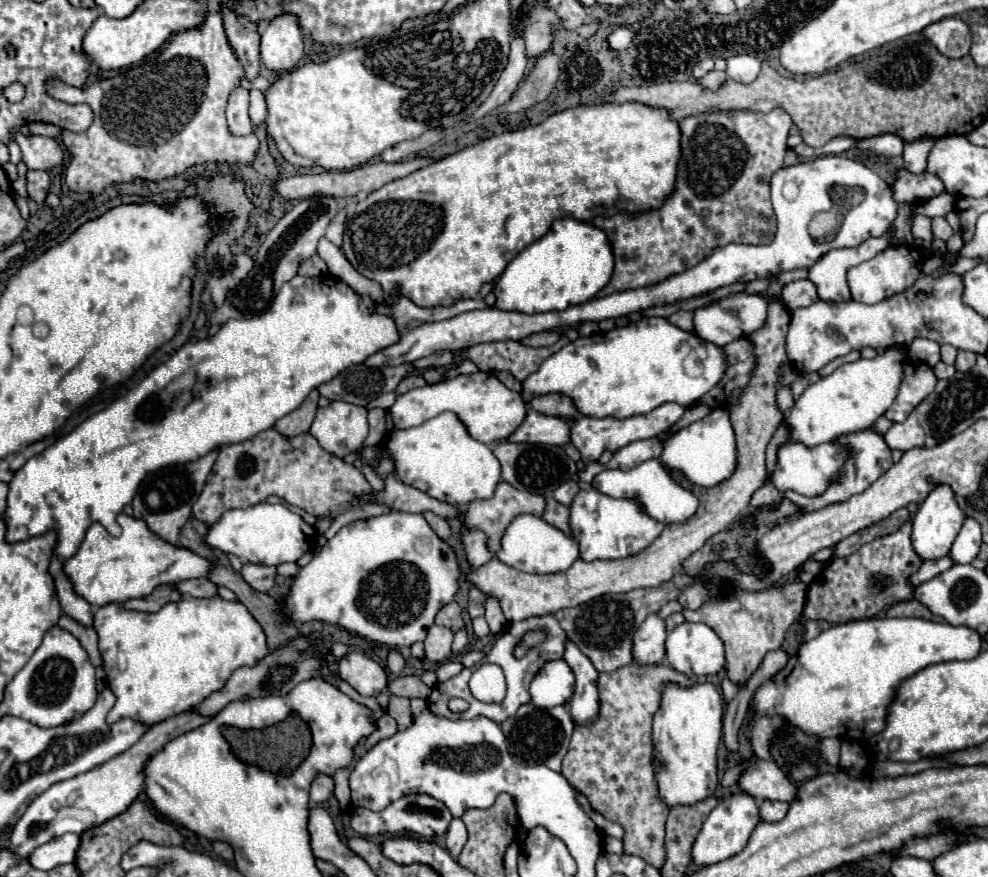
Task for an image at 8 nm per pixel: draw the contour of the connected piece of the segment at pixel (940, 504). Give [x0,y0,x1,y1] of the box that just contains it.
[912,485,964,561]

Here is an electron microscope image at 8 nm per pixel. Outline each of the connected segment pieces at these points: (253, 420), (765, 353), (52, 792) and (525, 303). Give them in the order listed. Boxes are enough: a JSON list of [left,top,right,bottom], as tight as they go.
[[4,275,400,627],[468,283,790,621],[8,711,210,857],[494,217,614,313]]

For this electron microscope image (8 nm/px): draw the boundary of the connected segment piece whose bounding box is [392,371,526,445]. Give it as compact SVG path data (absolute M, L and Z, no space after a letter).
M476 371L472 375L458 375L454 379L446 379L436 385L426 385L420 389L412 389L396 399L392 405L392 419L396 429L406 429L414 425L422 425L424 421L444 413L444 411L454 411L462 423L466 425L468 433L486 445L500 443L508 439L516 427L522 425L526 419L526 403L520 393L510 391L504 383L498 381L494 373L484 373Z

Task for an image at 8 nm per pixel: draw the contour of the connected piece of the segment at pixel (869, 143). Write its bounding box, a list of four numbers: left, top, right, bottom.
[856,135,902,157]

